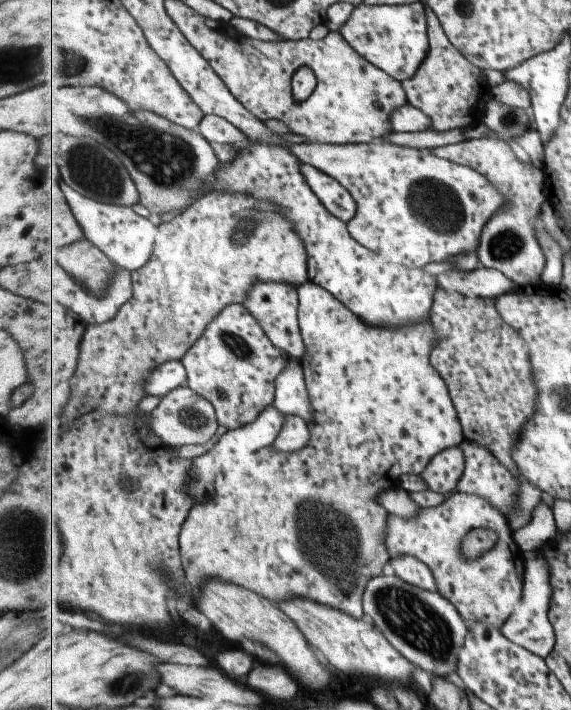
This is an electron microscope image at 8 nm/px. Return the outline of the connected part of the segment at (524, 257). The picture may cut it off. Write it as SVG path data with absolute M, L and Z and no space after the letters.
M483 137L473 139L446 147L439 147L432 150L436 155L449 159L450 161L461 163L466 167L473 167L479 174L489 178L496 189L504 196L504 209L494 214L492 219L486 224L484 238L480 242L477 250L480 262L490 269L499 269L513 280L518 287L536 284L540 282L541 274L545 270L545 252L537 240L537 231L541 230L541 216L544 202L548 200L547 178L543 169L528 165L523 162L513 150L513 147L505 139L499 137Z

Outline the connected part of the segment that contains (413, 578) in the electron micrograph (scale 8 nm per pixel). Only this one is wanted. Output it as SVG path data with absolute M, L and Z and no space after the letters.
M399 555L390 561L395 575L373 578L364 592L364 609L374 621L375 626L392 642L406 659L433 675L451 676L458 672L461 656L464 656L465 639L470 623L460 616L457 607L438 591L436 577L424 562L413 555Z

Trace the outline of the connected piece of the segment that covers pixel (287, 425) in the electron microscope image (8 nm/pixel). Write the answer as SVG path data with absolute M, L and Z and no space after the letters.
M285 415L281 432L271 444L275 450L292 453L304 449L310 441L311 433L306 420L299 415Z

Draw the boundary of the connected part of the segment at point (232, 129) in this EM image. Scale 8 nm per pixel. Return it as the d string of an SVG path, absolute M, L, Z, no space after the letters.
M205 115L198 130L211 144L236 145L240 142L249 142L245 132L238 129L227 119L217 115Z

